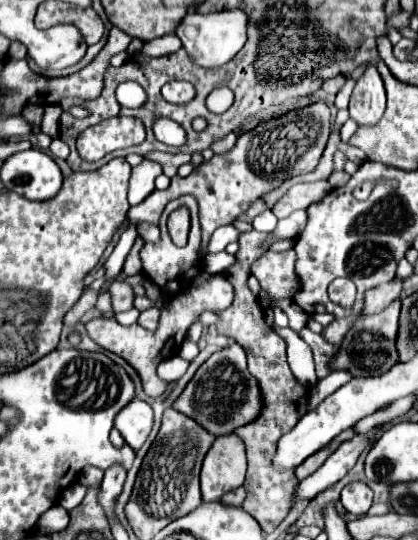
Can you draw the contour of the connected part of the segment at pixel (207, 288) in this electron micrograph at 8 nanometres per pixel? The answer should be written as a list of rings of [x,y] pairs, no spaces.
[[[213,276],[211,280],[203,283],[201,286],[189,286],[185,290],[181,290],[167,308],[163,308],[161,312],[161,322],[159,328],[155,332],[143,328],[141,324],[133,324],[133,326],[121,326],[115,318],[93,318],[85,324],[85,332],[87,336],[97,342],[101,348],[119,354],[121,358],[125,358],[141,376],[143,380],[143,390],[147,396],[157,398],[161,396],[169,382],[161,380],[157,376],[157,366],[175,356],[189,332],[189,326],[197,320],[197,316],[204,311],[217,312],[229,308],[233,304],[233,286],[229,280],[225,280],[223,276]]]

